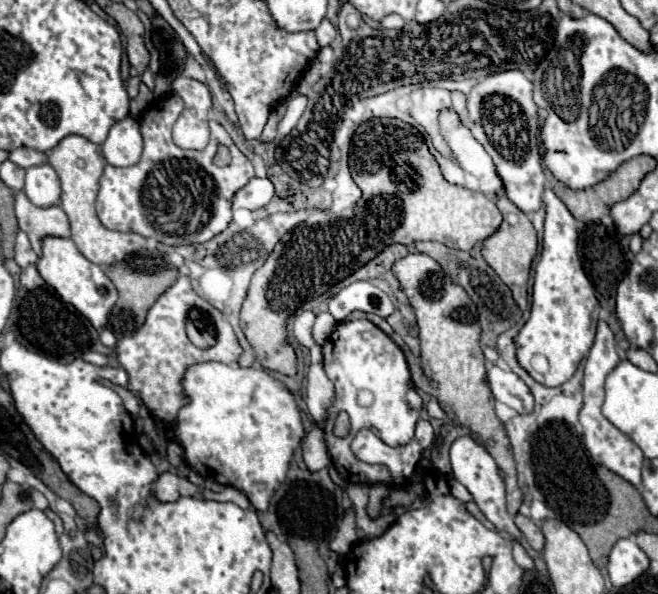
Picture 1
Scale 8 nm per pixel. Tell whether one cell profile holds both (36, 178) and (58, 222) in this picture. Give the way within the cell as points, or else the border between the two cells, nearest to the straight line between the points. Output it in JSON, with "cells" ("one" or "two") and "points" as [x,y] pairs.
{"cells":"two","points":[[22,191],[39,208],[50,208],[51,206],[60,205]]}

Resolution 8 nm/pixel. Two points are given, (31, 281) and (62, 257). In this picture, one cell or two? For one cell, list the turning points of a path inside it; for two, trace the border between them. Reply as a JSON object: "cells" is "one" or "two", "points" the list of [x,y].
{"cells":"two","points":[[36,264],[43,280],[54,288],[58,297],[67,304],[73,305],[75,310],[87,318],[98,331]]}

